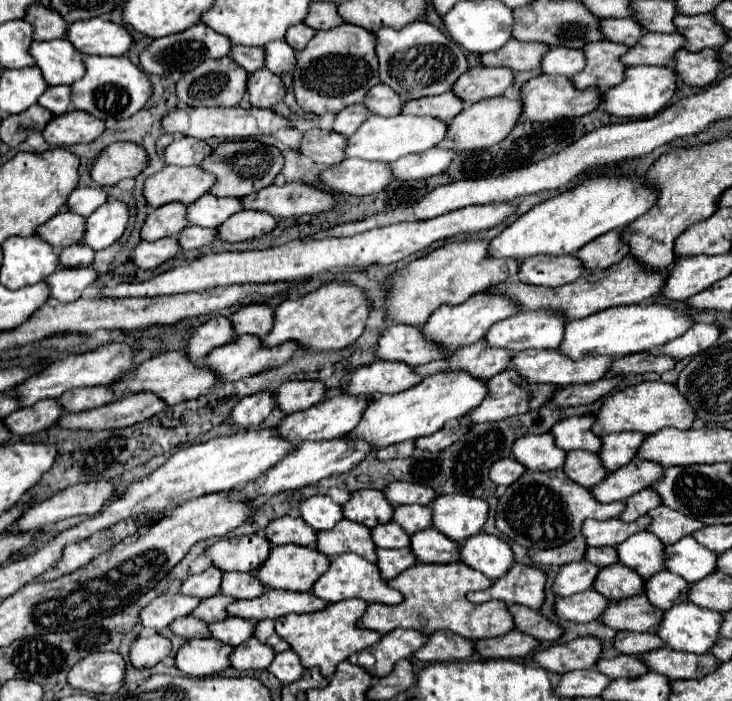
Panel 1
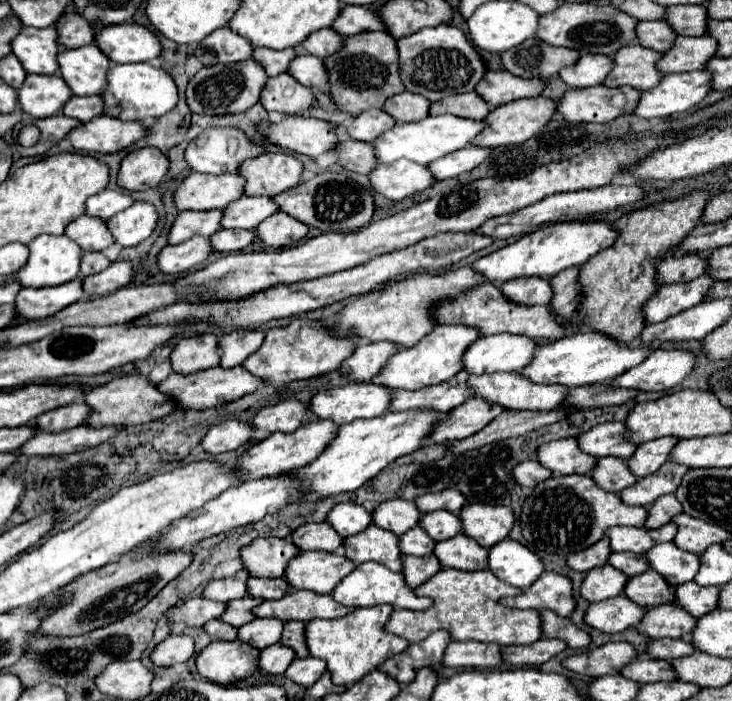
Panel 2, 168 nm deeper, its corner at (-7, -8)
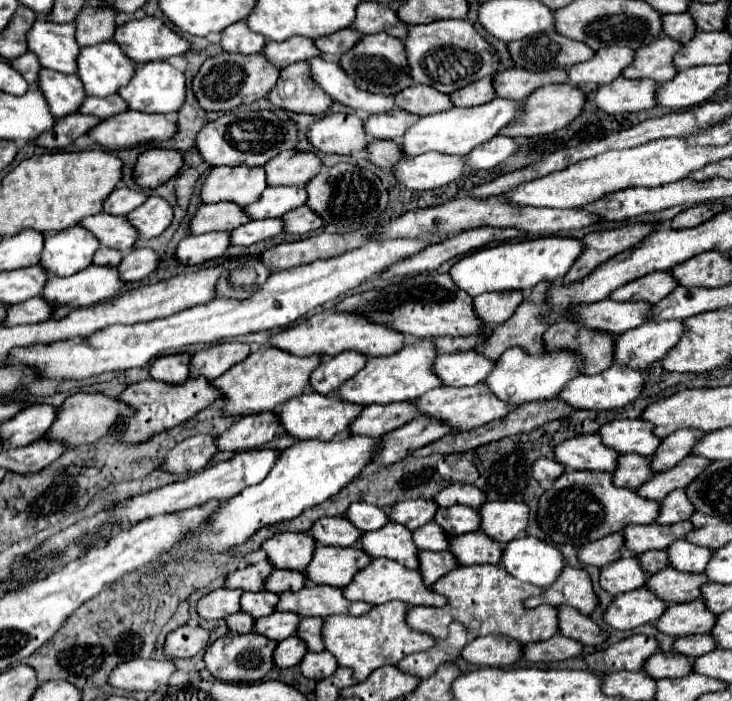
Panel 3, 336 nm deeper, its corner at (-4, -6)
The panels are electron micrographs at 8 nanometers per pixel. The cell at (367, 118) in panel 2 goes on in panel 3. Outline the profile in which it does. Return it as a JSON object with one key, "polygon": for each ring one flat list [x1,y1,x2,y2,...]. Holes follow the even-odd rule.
{"polygon":[[390,110,384,114,374,114,368,116,368,120,364,122,366,126,366,134,370,140,374,138,384,138,384,140,400,140,404,136,404,132,418,120,420,116,410,114,406,110]]}

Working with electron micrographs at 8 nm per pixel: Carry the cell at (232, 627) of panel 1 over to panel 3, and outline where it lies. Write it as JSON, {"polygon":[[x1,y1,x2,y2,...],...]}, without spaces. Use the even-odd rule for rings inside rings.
{"polygon":[[274,612,270,616,258,618,254,624,254,632,260,632,276,642,282,642,284,638,290,638,296,634,300,624,300,616,294,612]]}

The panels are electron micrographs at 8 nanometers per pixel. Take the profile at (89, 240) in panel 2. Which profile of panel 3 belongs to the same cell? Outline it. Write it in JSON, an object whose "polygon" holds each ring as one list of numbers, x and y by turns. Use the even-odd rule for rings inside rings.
{"polygon":[[96,214,84,218,80,224,84,224,102,246,116,248,122,252,128,252,134,248,138,240,138,230,128,222,126,216,112,216,112,214]]}

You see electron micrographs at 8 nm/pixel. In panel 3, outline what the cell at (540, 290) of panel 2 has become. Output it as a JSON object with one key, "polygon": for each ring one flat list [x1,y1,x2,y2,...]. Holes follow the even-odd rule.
{"polygon":[[480,294,474,298,474,312,484,326,502,324,514,314,522,300,524,294]]}

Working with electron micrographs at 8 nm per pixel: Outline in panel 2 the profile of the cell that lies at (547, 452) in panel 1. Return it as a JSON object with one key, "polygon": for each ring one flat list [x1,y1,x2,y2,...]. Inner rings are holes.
{"polygon":[[563,438,541,444,537,448,537,460,553,474,589,474,595,466,593,456,585,454,577,446,577,438]]}

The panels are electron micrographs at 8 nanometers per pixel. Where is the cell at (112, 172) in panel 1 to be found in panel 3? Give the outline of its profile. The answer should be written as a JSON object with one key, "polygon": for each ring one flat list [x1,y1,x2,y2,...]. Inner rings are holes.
{"polygon":[[152,148,138,158,138,164,134,168,134,180,142,188,156,188,174,178,182,166,182,152]]}

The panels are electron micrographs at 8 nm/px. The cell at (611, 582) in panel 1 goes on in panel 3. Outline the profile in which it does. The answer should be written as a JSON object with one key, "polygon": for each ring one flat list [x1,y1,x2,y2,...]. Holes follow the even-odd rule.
{"polygon":[[666,568,660,574,654,574,648,578,646,588,656,592,658,596,664,598,668,604,678,604,678,602,692,602,702,598,700,588,708,582,706,574,690,574,690,572,680,572,676,568]]}

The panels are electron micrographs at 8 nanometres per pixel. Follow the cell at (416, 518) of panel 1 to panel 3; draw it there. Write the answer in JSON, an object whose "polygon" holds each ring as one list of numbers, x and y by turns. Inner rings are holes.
{"polygon":[[450,506,450,508,440,508,436,512,434,522,438,522,450,536,460,536,466,532,476,532,480,530,480,514,478,510,470,506]]}

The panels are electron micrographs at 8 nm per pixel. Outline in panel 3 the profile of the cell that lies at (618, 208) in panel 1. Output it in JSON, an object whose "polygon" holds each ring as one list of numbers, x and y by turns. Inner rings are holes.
{"polygon":[[536,238,522,242,508,242,490,248,476,250,460,258,450,268,450,278,458,288,468,292,472,298,484,292,506,292,506,290,532,290,540,282,554,282,564,278,572,262,580,256,580,240,576,238]]}

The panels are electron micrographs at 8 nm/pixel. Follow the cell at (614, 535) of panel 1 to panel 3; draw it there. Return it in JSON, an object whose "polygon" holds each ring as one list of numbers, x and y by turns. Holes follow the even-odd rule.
{"polygon":[[688,520,672,524,672,526,660,526,660,524,626,526,624,538,626,538,626,548,632,554,642,554,648,550,664,550,674,540,684,538,690,530,694,530,694,526]]}

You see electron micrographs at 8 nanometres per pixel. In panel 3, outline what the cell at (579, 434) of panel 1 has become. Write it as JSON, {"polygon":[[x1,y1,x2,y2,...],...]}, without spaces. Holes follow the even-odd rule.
{"polygon":[[642,418,612,420,608,422,608,426,602,426,598,434,602,436,602,442,606,446,612,446,620,454,638,452,644,456,652,456,662,442,662,438,654,434,652,422,646,422]]}

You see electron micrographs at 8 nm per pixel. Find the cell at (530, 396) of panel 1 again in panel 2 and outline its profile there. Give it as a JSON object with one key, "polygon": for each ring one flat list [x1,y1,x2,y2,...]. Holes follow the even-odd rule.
{"polygon":[[473,396,459,408,453,408,451,416,435,426,431,440,447,442,447,440,469,438,469,436,477,434,479,430,483,430,483,426,493,422,503,412,507,412,507,410,501,408,499,404,487,402,485,398,479,398,479,396]]}

